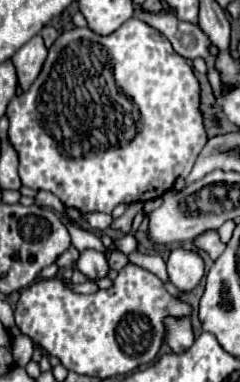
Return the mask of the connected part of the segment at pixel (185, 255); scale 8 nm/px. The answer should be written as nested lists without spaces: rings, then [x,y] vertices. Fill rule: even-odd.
[[[177,247],[171,251],[167,259],[167,273],[175,287],[191,291],[205,273],[203,257],[197,251]]]

